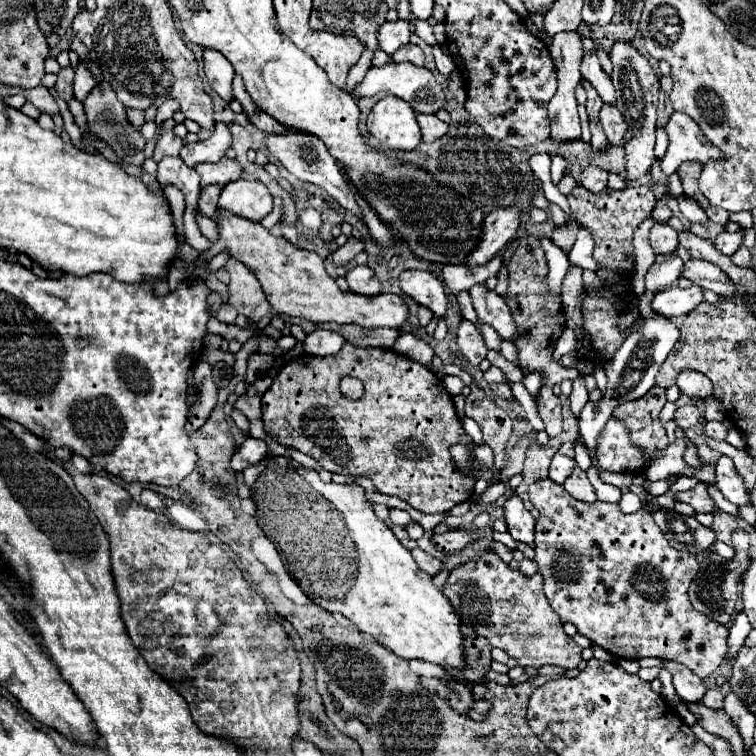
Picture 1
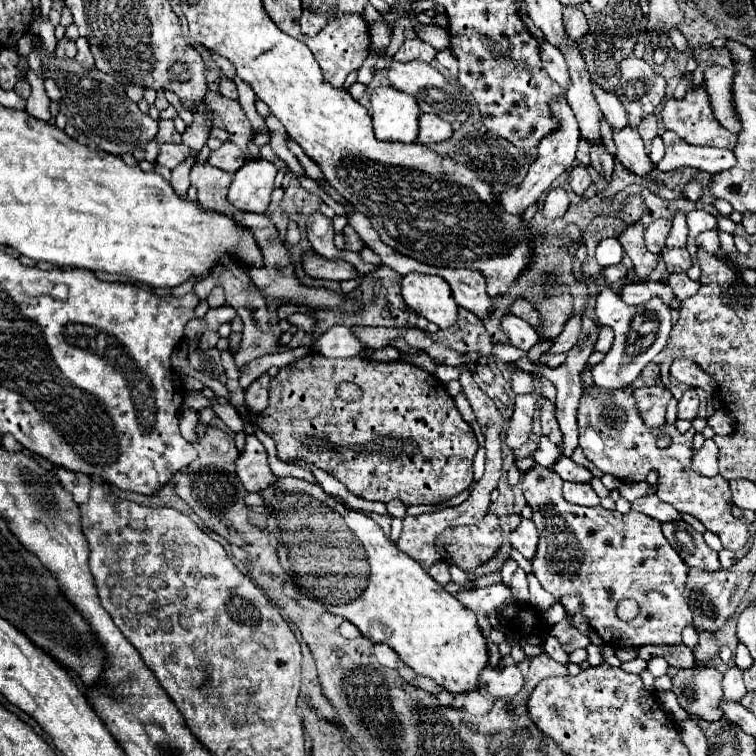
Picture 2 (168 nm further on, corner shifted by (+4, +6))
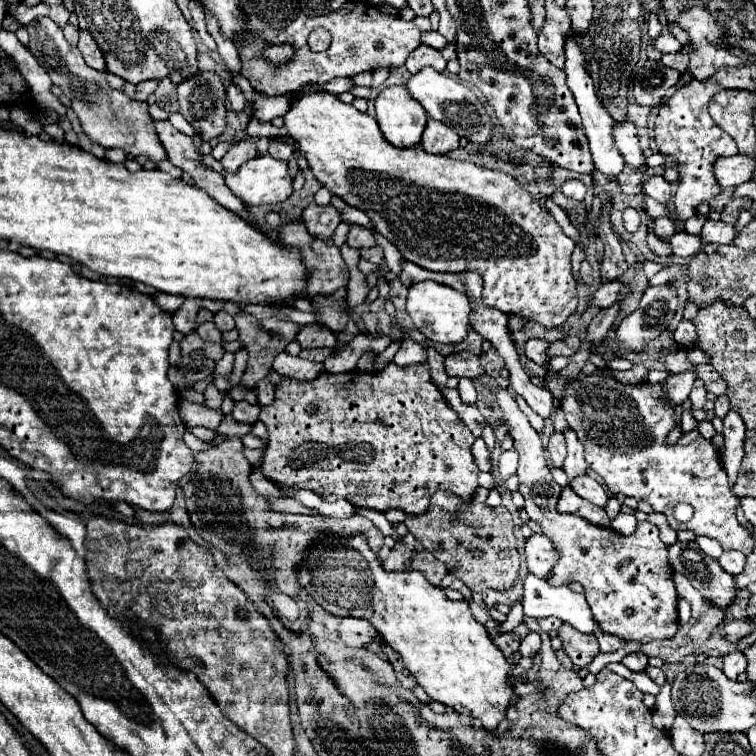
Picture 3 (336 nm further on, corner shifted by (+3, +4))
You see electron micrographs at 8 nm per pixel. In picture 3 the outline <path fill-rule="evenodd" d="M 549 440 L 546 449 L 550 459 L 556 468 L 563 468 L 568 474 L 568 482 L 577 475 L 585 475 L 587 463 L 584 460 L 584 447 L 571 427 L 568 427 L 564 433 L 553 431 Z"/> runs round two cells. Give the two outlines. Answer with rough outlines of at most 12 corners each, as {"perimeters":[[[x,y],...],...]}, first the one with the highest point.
{"perimeters":[[[568,427],[563,435],[567,456],[563,469],[568,482],[585,475],[583,444]],[[553,431],[546,449],[556,468],[567,456],[565,437]]]}

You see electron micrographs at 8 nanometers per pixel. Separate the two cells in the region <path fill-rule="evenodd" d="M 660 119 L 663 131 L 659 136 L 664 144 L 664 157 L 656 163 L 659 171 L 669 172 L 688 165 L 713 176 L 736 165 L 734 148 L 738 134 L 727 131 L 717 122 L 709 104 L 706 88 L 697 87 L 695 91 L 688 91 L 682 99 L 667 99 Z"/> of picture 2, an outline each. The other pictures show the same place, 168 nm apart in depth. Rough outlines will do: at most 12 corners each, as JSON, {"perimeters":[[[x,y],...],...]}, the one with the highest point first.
{"perimeters":[[[706,88],[667,99],[661,129],[689,145],[734,150]],[[661,131],[669,172],[688,165],[713,176],[737,163],[734,150],[689,145]]]}

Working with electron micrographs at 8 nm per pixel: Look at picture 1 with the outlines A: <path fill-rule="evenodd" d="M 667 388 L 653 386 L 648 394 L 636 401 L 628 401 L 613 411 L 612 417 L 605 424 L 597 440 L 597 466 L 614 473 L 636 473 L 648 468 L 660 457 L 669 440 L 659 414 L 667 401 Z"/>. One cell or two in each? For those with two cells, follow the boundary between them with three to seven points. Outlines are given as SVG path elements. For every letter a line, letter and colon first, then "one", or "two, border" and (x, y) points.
A: two, border (612, 417), (618, 418), (627, 427), (628, 438), (639, 449), (643, 457), (644, 468)

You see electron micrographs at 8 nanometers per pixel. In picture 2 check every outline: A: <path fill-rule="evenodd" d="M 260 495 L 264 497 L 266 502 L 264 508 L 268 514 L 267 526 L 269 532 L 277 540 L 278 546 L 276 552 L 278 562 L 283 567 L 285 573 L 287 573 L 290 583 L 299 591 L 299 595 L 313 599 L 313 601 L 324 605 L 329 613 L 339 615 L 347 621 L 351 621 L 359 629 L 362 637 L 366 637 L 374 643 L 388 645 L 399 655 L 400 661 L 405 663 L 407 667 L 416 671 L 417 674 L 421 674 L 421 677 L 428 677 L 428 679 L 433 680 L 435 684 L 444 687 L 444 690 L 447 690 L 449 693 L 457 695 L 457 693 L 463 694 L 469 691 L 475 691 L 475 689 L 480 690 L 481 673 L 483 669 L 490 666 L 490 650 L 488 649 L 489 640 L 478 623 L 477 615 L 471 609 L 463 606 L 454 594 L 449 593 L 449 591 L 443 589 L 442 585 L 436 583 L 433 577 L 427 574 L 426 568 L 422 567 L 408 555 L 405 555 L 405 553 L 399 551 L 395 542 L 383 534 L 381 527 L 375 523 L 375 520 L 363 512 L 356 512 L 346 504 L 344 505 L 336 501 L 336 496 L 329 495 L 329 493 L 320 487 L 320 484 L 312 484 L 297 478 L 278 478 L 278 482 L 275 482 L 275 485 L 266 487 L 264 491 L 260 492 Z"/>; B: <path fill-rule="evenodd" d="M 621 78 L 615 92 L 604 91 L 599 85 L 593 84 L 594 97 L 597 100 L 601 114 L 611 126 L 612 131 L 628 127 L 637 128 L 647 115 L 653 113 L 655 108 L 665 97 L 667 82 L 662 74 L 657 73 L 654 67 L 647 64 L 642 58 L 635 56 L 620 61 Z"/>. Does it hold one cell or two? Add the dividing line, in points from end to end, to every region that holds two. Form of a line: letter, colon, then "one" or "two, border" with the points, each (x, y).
A: one
B: two, border (615, 92), (614, 94), (624, 108), (630, 125)

